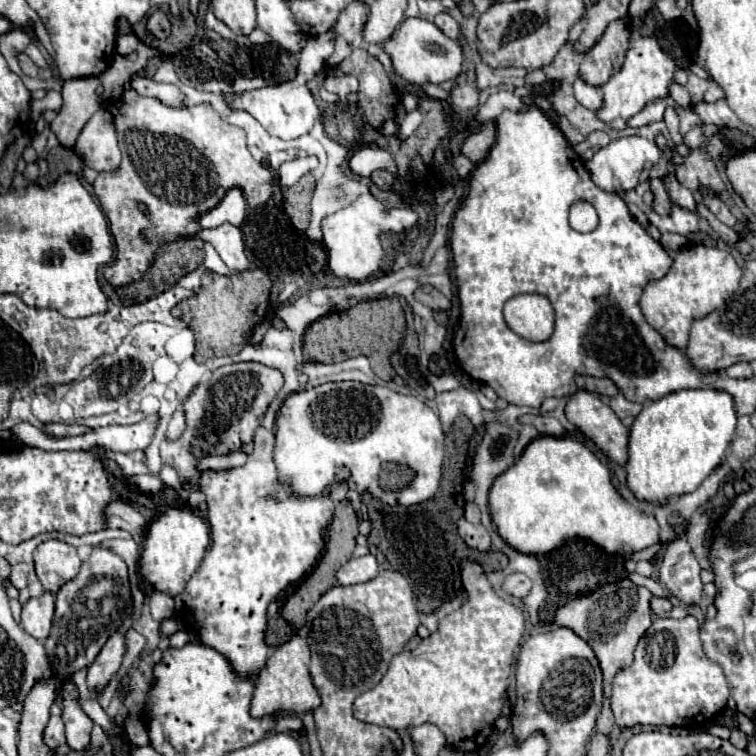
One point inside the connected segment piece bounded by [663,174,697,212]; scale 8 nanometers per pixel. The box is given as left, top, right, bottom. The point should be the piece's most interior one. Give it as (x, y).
(681, 196)

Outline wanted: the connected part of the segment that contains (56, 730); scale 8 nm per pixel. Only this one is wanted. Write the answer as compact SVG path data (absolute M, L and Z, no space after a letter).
M51 716L47 728L45 728L45 744L49 748L57 748L65 744L65 724L59 716Z

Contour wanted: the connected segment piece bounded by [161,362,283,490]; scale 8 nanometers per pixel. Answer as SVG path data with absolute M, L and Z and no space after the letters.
M239 362L213 370L211 378L203 384L197 384L183 402L183 414L187 420L185 432L177 440L165 438L161 442L161 462L175 468L181 482L191 482L193 490L199 490L199 478L203 472L197 470L199 458L193 456L191 450L205 450L205 456L239 452L243 444L253 440L255 428L261 424L269 402L277 396L281 386L281 372L257 362Z

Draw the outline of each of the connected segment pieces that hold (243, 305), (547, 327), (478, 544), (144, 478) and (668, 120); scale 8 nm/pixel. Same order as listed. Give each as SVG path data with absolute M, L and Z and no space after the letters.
M247 270L233 274L231 278L215 272L205 272L201 278L201 290L173 308L173 316L185 320L187 326L195 332L197 360L203 362L207 358L241 352L241 348L247 344L247 334L265 320L269 290L271 280L263 270Z
M521 294L505 304L505 320L511 330L519 336L539 342L547 340L553 332L555 314L545 296L539 294Z
M461 518L457 522L457 526L459 526L459 534L467 542L467 546L477 548L481 552L487 552L491 548L491 538L489 538L487 530L481 524L471 524L465 518Z
M135 475L129 478L133 484L139 486L141 492L149 492L149 494L159 494L163 490L163 482L155 475Z
M667 108L665 110L665 124L667 124L667 130L671 134L673 144L681 144L683 142L683 136L679 132L679 116L677 116L677 110L675 108Z

